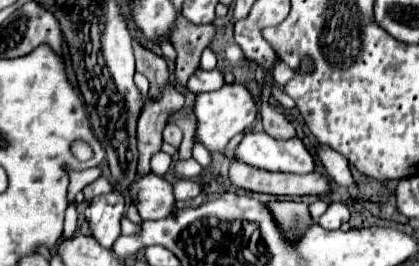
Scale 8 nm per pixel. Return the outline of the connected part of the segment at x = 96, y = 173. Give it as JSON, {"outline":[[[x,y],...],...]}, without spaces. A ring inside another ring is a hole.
{"outline":[[[92,167],[92,169],[84,169],[84,171],[72,171],[67,169],[69,176],[68,186],[68,202],[72,203],[72,199],[76,197],[78,191],[82,191],[88,183],[92,183],[94,179],[98,179],[102,175],[100,167]]]}

